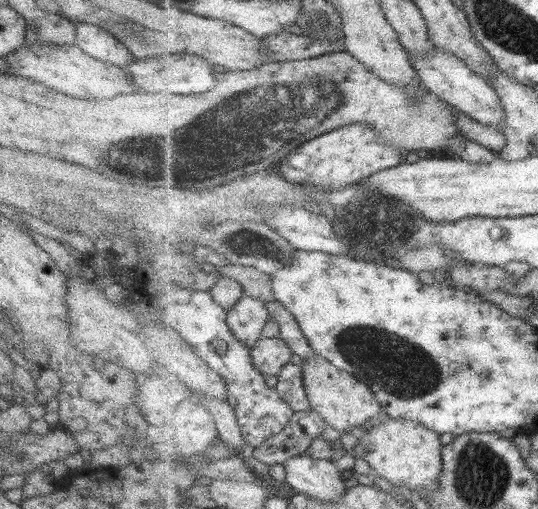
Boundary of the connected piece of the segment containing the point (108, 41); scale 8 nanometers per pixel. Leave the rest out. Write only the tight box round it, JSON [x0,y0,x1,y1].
[74,22,133,67]

